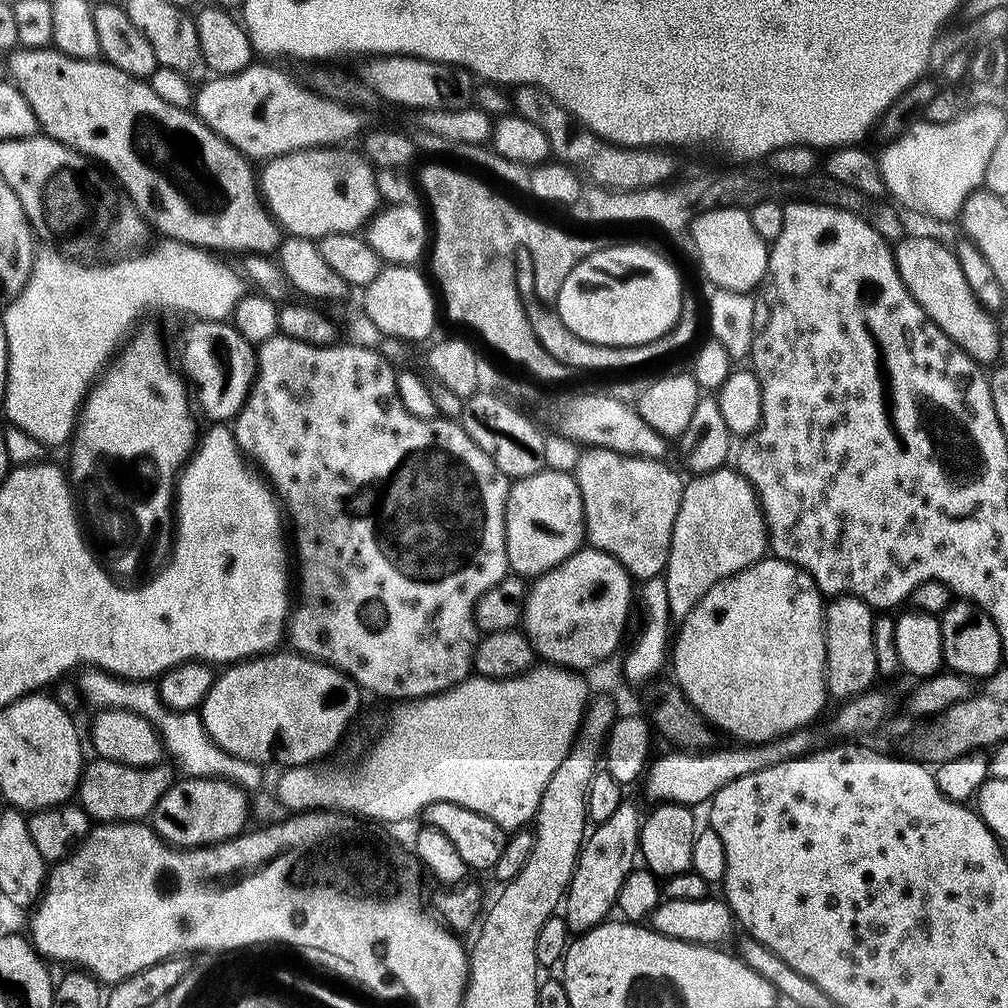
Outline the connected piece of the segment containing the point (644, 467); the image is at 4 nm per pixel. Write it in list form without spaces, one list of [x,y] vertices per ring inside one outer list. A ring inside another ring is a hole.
[[[588,446],[581,451],[574,471],[582,494],[587,543],[613,556],[636,582],[657,579],[668,565],[674,518],[678,518],[685,481],[666,465]]]

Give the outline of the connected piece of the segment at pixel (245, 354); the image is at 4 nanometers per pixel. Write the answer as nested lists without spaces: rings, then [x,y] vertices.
[[[196,320],[180,336],[178,368],[194,393],[194,404],[212,422],[232,422],[256,380],[256,348],[232,322]]]

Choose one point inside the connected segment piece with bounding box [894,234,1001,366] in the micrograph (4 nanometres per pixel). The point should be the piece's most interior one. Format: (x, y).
(929, 270)

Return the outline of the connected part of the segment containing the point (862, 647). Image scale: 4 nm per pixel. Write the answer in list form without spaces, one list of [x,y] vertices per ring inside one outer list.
[[[838,596],[827,601],[824,610],[824,681],[829,697],[843,702],[869,691],[878,680],[878,658],[874,648],[874,609],[853,596]]]

